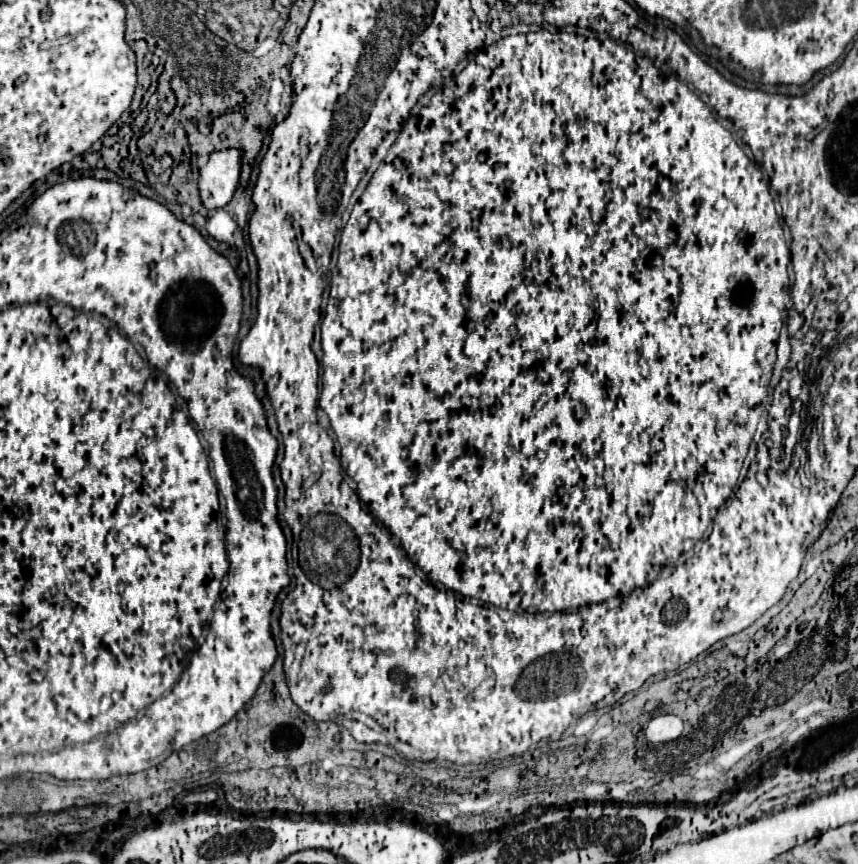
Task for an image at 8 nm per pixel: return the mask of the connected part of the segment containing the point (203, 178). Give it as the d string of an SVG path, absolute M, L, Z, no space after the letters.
M238 149L212 153L208 163L200 169L200 177L198 177L202 205L206 209L224 207L236 191L238 177L240 177L240 151Z

